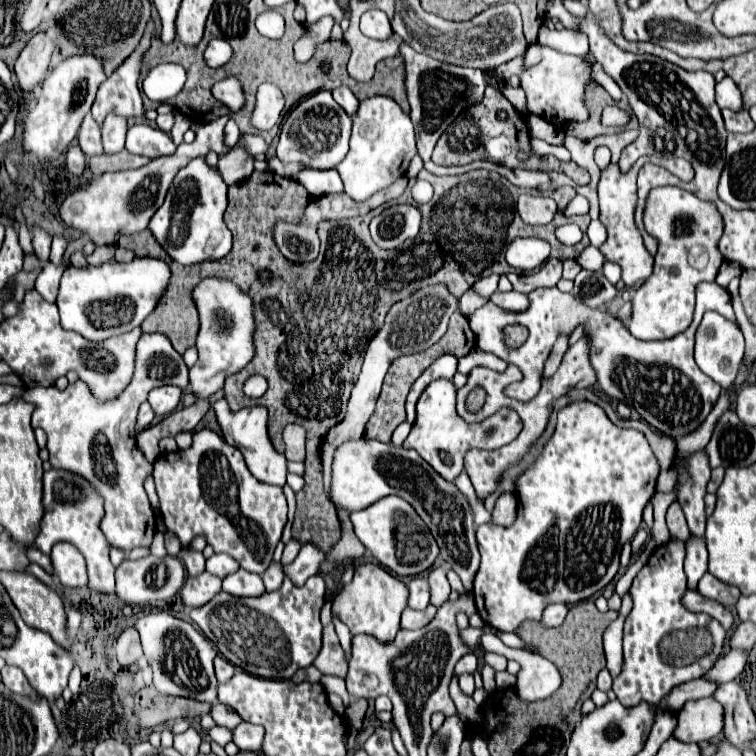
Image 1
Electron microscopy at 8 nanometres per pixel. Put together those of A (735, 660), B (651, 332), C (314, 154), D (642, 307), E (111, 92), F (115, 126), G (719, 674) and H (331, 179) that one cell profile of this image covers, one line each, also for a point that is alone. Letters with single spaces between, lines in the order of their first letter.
A G
B D
C
E
F
H

